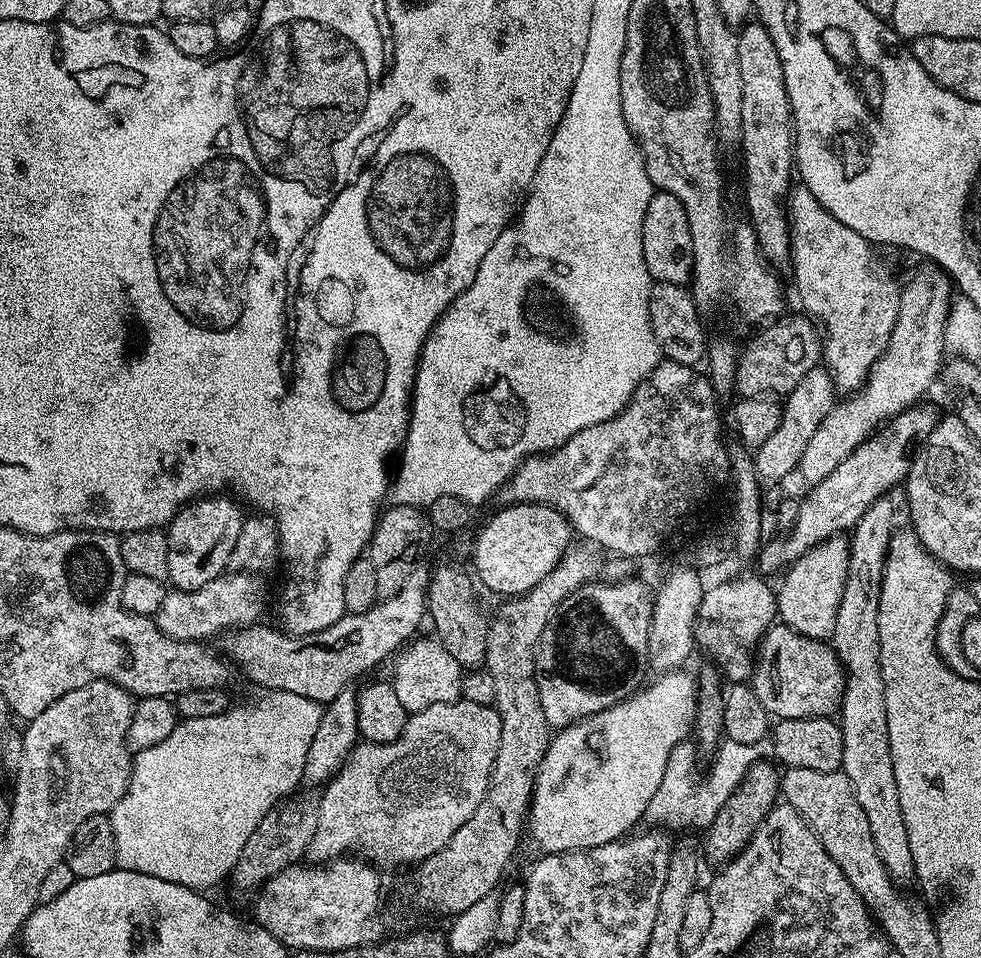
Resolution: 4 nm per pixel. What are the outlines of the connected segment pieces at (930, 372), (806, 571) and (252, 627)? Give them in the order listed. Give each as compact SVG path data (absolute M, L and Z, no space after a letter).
M924 267L928 268L918 269L912 281L901 287L898 318L890 342L868 371L863 388L830 409L818 430L814 430L810 442L806 442L798 467L798 476L805 480L805 485L822 482L822 478L826 478L826 474L830 474L830 470L834 470L834 466L851 454L876 427L913 407L935 380L937 383L946 360L944 331L948 305L954 299L954 285L945 269Z
M843 535L832 536L814 546L783 573L780 588L775 589L776 611L779 619L798 634L815 640L831 641L834 618L838 618L838 602L846 586L848 569L848 540Z
M417 566L410 574L410 578L406 578L406 586L402 586L398 594L380 600L365 612L345 614L341 620L334 622L334 626L326 626L326 630L318 630L314 634L294 636L276 626L267 628L264 622L246 624L243 628L233 628L223 633L223 655L239 671L241 668L260 687L260 690L302 694L302 698L310 698L321 706L327 706L334 698L338 698L338 694L342 694L342 690L353 687L359 676L364 676L371 668L378 667L388 655L391 657L399 653L419 633L416 631L419 630L420 623L423 620L425 623L428 616L429 579L429 569Z

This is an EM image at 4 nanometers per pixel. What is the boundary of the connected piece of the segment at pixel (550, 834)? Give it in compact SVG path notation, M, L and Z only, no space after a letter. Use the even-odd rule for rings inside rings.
M673 670L657 675L653 684L648 684L644 688L644 696L642 691L637 690L632 695L627 696L622 702L618 702L614 706L610 706L606 710L602 710L598 714L590 714L586 718L582 718L578 722L574 722L570 726L559 729L555 733L554 742L549 743L548 749L544 751L544 757L540 763L540 769L536 775L536 785L532 791L532 802L528 805L527 823L532 828L532 844L537 848L537 853L547 854L550 852L573 852L579 848L593 848L594 846L602 846L609 844L615 840L627 837L633 831L632 828L641 819L645 819L648 807L650 806L650 798L654 798L654 794L658 792L658 786L662 780L662 774L666 772L666 762L670 758L670 754L674 750L674 746L678 746L685 740L685 734L693 731L696 722L696 698L698 695L698 684L695 679L692 680L687 676L687 671ZM656 727L664 728L664 732L668 736L672 736L664 744L660 756L652 756L652 747L656 744Z

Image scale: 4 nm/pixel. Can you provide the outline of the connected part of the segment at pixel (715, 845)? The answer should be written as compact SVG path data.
M757 763L749 771L735 794L713 815L716 817L708 828L708 837L705 838L704 844L702 840L702 852L705 857L708 855L709 862L716 864L715 866L727 864L733 856L737 856L748 845L749 838L756 833L768 811L777 803L781 777L778 772L776 776L775 770L764 763Z

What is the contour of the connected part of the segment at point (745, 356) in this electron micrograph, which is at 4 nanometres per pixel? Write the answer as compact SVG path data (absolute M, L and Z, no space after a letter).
M781 315L765 323L760 332L739 353L736 362L735 391L748 396L771 394L783 398L802 381L806 372L822 360L822 332L807 315Z

